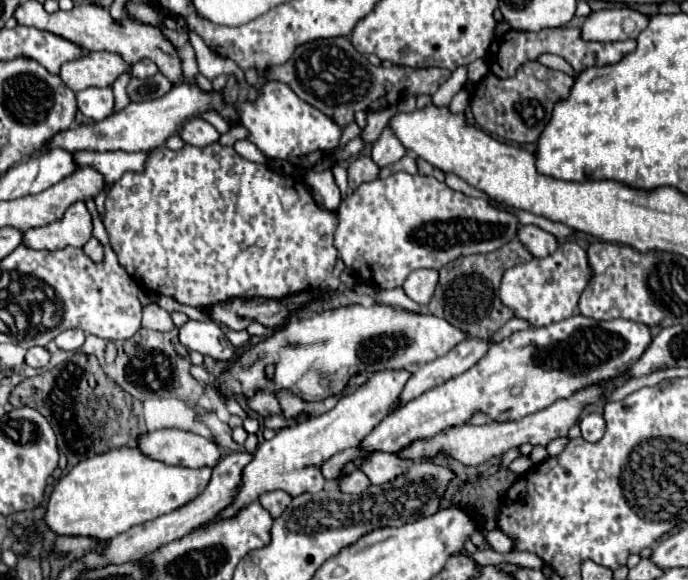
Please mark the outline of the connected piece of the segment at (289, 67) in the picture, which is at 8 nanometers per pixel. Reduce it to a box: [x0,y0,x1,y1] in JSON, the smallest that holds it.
[264,37,450,127]

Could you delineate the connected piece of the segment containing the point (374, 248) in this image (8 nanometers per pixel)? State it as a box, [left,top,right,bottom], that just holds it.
[334,173,520,289]

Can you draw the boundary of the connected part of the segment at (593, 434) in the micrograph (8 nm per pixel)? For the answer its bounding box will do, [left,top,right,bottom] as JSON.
[580,413,606,441]

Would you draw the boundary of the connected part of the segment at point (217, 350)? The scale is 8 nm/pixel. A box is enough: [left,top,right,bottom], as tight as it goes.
[180,321,234,361]

